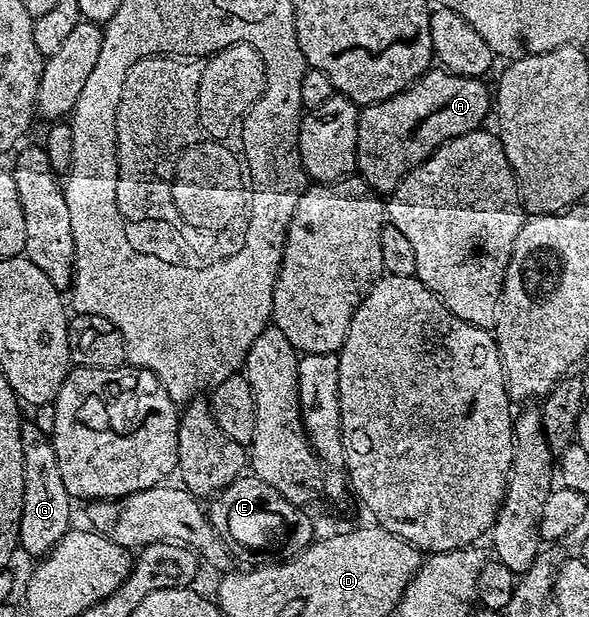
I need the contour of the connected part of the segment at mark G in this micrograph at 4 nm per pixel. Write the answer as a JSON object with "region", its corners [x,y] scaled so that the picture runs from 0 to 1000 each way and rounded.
{"region":[[[54,679],[42,681],[36,687],[34,703],[37,705],[41,801],[31,883],[36,891],[42,890],[54,906],[66,906],[98,882],[105,867],[115,864],[124,849],[126,807],[112,796],[112,783],[105,783],[105,762],[98,757],[98,737],[92,737],[87,707],[66,695]]]}

